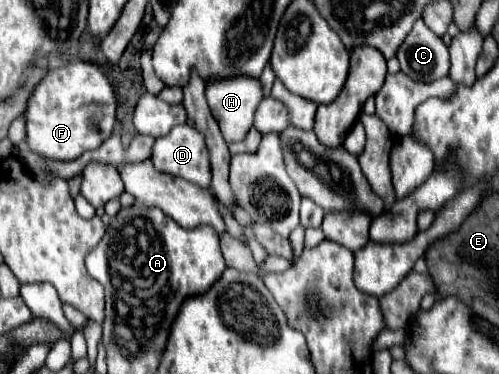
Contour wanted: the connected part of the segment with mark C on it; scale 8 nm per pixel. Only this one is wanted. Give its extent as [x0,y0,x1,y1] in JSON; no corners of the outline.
[397,20,449,82]

